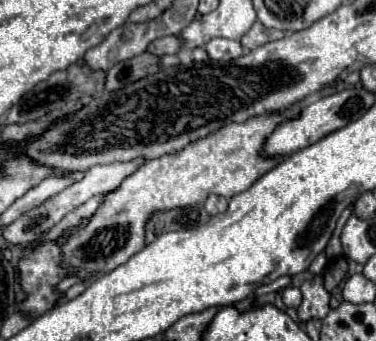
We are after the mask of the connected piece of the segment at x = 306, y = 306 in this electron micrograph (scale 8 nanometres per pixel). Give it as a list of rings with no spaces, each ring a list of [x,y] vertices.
[[[314,276],[312,280],[306,280],[302,286],[302,304],[298,308],[298,316],[302,322],[310,318],[324,318],[330,312],[330,292],[324,288],[324,278]]]

